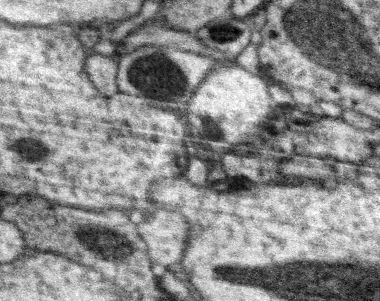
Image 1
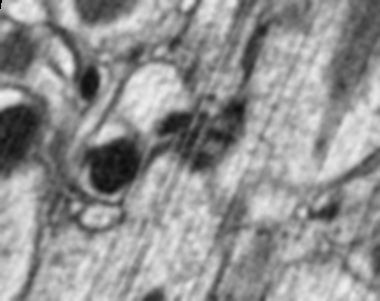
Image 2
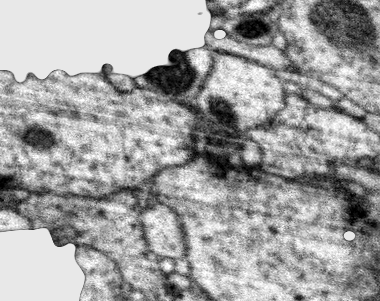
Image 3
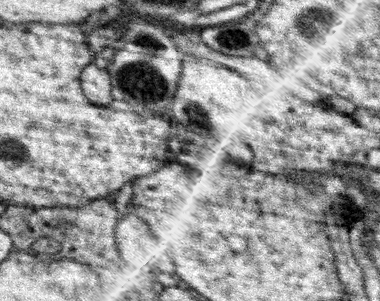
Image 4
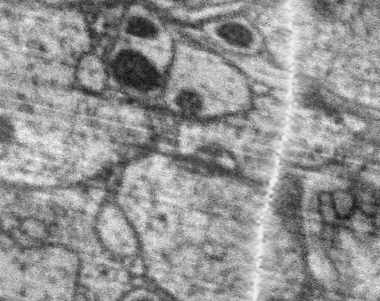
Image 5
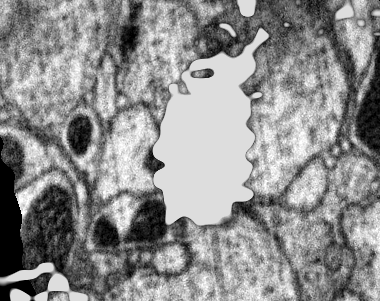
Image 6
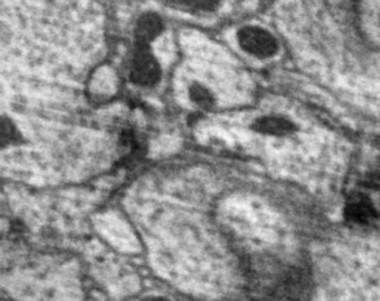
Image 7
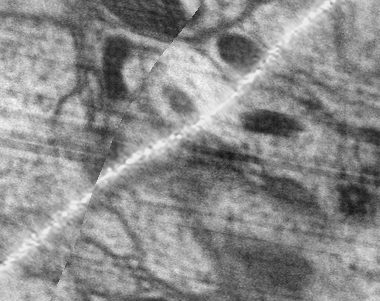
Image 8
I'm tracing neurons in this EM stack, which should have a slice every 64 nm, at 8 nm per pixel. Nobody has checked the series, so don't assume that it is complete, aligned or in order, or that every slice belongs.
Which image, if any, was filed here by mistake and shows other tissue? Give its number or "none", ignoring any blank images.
none

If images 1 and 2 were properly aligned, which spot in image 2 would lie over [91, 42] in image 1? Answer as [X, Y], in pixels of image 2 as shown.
[65, 218]

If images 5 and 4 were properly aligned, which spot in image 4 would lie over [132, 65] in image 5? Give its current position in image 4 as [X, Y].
[136, 76]

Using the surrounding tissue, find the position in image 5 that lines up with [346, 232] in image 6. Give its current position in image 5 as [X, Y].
[52, 249]

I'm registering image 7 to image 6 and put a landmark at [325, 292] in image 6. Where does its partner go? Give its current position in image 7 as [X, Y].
[20, 213]

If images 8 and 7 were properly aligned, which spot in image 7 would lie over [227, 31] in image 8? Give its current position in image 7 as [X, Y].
[247, 23]

